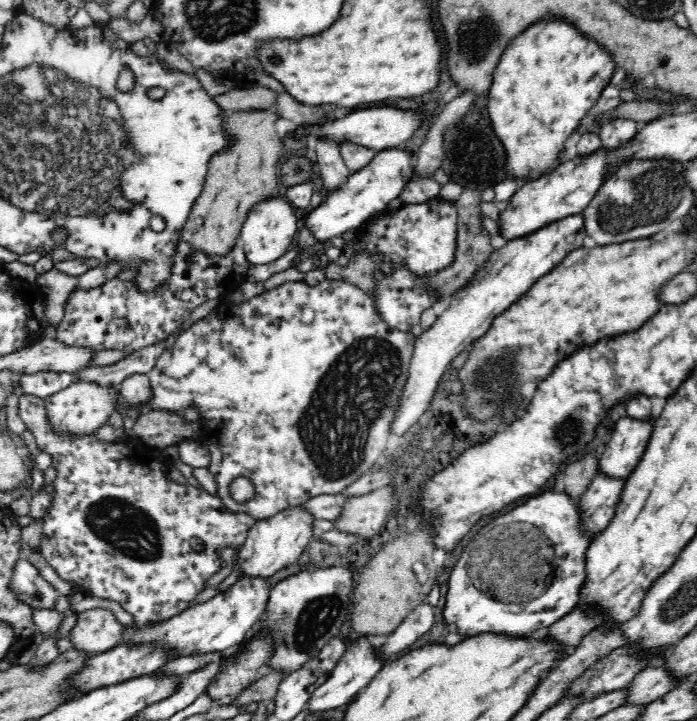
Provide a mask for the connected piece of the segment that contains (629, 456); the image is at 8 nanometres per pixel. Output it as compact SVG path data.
M622 417L616 423L614 435L599 458L602 473L627 478L640 462L650 436L655 419L638 420Z

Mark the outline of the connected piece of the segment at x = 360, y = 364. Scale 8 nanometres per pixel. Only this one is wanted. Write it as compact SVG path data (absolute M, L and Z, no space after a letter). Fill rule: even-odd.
M324 279L315 286L308 285L304 280L285 282L272 289L266 289L248 300L239 303L231 302L218 309L215 308L208 316L204 316L190 328L182 331L172 347L162 352L162 356L158 358L154 368L148 373L150 383L152 383L152 400L142 408L137 408L137 406L129 408L129 406L123 406L121 399L118 398L116 411L121 414L129 413L134 418L142 412L158 409L181 414L184 407L194 403L198 407L199 415L204 417L199 441L206 445L211 454L208 469L213 474L216 483L215 497L219 498L230 511L249 514L256 520L271 518L277 512L291 506L302 505L314 496L341 493L352 482L369 472L374 462L379 461L379 456L386 446L386 439L390 435L395 406L406 376L408 376L415 338L416 335L412 332L401 332L380 320L366 291L353 283L330 279ZM236 477L250 477L254 483L255 495L248 502L234 502L228 494L229 482Z

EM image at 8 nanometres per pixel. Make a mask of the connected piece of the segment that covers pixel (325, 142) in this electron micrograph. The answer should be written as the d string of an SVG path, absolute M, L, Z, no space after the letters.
M318 137L315 144L318 172L324 187L336 190L342 187L352 175L343 163L339 146L330 137Z

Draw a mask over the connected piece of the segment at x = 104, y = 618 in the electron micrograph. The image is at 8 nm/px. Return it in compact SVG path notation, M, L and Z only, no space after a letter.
M93 608L78 614L78 620L70 632L71 640L74 647L84 650L91 655L104 653L112 647L122 645L124 638L124 630L126 625L122 624L114 614L112 608Z

